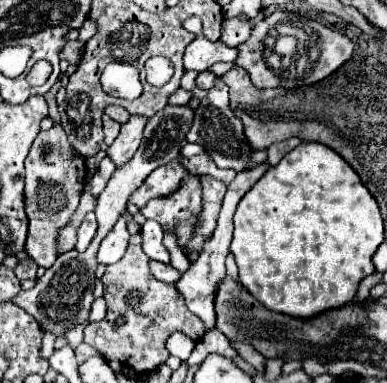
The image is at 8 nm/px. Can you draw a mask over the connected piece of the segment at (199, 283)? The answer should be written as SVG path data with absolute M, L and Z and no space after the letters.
M259 164L243 174L237 174L235 180L227 186L227 194L225 194L225 200L223 200L223 206L221 206L221 214L219 214L219 220L217 220L217 228L213 232L213 236L205 242L199 258L195 262L191 262L189 270L181 276L181 280L175 284L179 288L179 292L183 294L185 302L187 302L187 308L201 318L203 326L205 326L205 332L209 332L211 328L215 328L215 296L217 296L217 288L225 276L225 258L229 254L229 244L231 244L231 236L233 236L233 214L235 214L235 208L239 204L239 200L245 196L247 190L251 190L251 186L267 172L269 164Z

